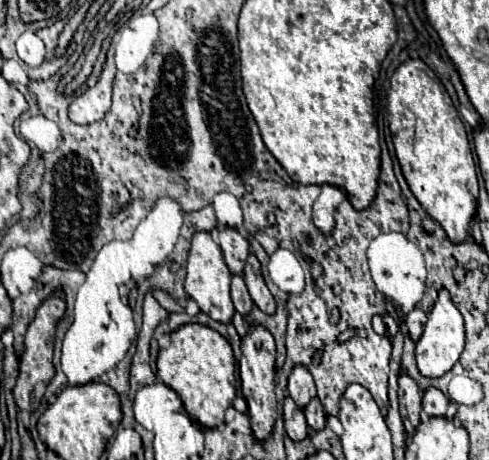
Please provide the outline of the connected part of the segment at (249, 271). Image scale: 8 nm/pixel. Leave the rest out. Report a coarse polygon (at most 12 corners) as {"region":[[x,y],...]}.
{"region":[[250,252],[244,280],[254,304],[272,314],[276,302]]}

